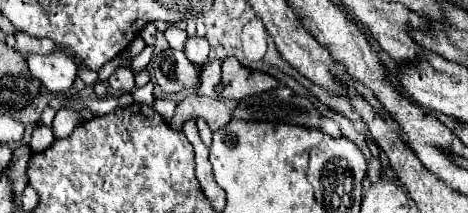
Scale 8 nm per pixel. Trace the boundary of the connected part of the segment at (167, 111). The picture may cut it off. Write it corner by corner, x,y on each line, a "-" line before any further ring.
154,100
154,108
166,118
166,120
170,120
172,116
174,116
174,110
176,110
176,102
172,102
172,100

